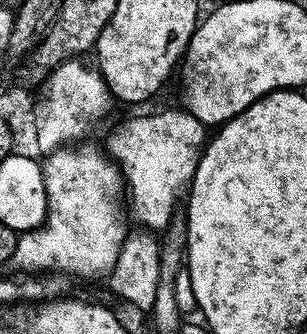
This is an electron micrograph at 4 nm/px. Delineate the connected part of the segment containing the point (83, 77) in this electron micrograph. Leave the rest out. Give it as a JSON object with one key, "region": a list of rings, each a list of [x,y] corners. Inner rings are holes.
{"region":[[[81,58],[64,60],[48,73],[49,81],[39,94],[37,118],[39,150],[42,154],[76,145],[115,105],[115,97],[96,67],[85,65]]]}

